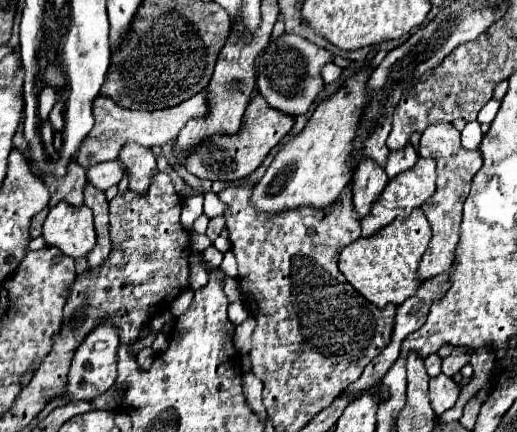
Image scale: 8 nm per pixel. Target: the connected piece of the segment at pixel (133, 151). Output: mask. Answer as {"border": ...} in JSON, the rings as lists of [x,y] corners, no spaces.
{"border":[[[132,142],[120,150],[118,160],[130,174],[130,190],[134,190],[136,194],[146,194],[150,188],[150,180],[158,172],[156,156],[152,154],[152,150]]]}

